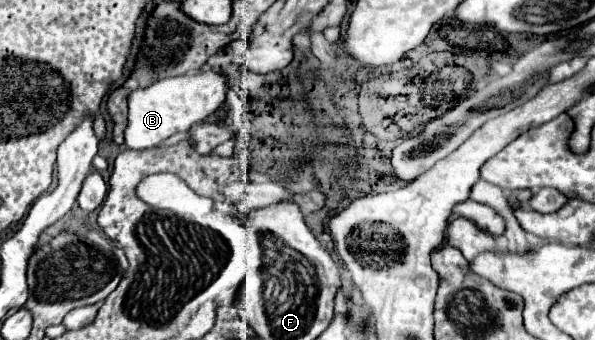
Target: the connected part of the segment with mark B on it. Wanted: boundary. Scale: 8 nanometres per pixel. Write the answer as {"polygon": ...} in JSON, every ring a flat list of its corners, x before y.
{"polygon":[[218,71,186,73,180,77,166,77,152,83,146,89,136,89,128,97,128,119,126,119,126,147,128,149,152,149,164,139,186,131,198,121,206,121,214,115,226,99,228,79]]}

